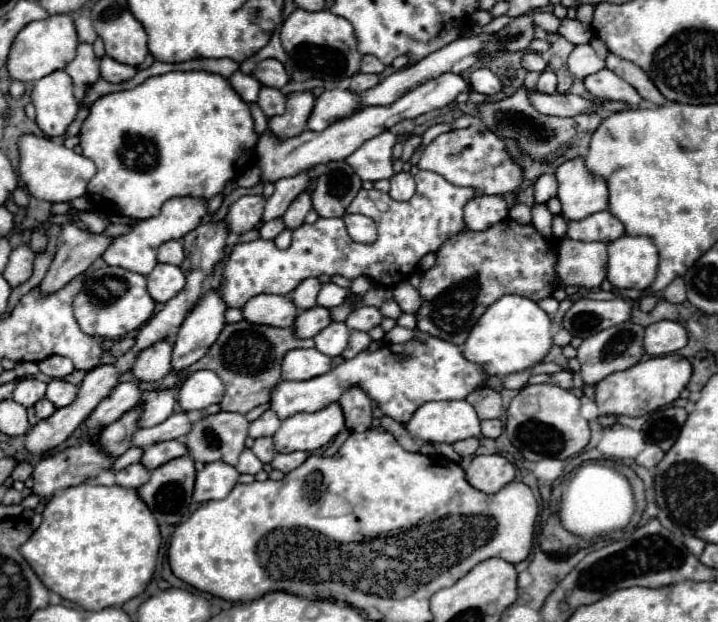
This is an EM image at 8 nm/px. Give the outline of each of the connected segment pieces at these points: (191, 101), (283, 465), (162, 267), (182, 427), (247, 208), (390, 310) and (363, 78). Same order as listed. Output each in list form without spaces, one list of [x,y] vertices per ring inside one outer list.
[[[171,71],[149,77],[133,89],[99,97],[91,105],[79,137],[83,155],[97,165],[97,173],[87,185],[91,203],[103,213],[133,219],[157,217],[163,203],[175,197],[209,201],[219,195],[243,167],[251,165],[259,139],[247,103],[227,79],[207,71]]]
[[[293,451],[293,453],[285,453],[285,455],[277,453],[275,459],[271,461],[271,465],[273,465],[273,469],[279,469],[283,473],[289,473],[295,467],[299,467],[305,459],[307,459],[307,453],[305,451]]]
[[[157,263],[147,275],[147,291],[157,303],[167,303],[185,287],[185,275],[179,267],[169,263]]]
[[[173,413],[169,419],[165,419],[163,423],[149,427],[149,429],[137,429],[137,433],[133,433],[133,445],[135,447],[149,447],[161,441],[169,441],[169,439],[179,439],[183,437],[191,427],[189,415],[187,413]]]
[[[245,195],[237,199],[227,209],[227,215],[223,219],[229,233],[241,235],[245,231],[251,231],[263,217],[263,205],[265,205],[265,199],[259,195]]]
[[[387,299],[381,307],[379,307],[379,311],[381,311],[381,315],[383,317],[391,317],[391,319],[399,319],[401,317],[401,309],[399,309],[399,305],[393,301],[393,299]]]
[[[357,73],[349,81],[349,91],[363,93],[363,91],[375,87],[377,83],[379,83],[379,75],[375,75],[375,73]]]

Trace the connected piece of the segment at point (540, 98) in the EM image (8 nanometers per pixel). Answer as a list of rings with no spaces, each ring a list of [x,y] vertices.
[[[531,91],[529,99],[539,113],[555,115],[555,117],[575,117],[575,115],[581,115],[581,113],[595,113],[601,107],[601,105],[589,101],[589,99],[583,99],[583,97],[571,95],[571,93],[543,95],[543,93]]]

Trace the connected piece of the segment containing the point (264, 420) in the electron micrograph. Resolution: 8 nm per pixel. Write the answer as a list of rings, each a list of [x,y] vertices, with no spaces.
[[[269,409],[269,411],[265,411],[259,419],[255,419],[255,421],[249,425],[249,437],[251,437],[251,439],[271,437],[271,435],[279,429],[279,425],[281,425],[279,417]]]

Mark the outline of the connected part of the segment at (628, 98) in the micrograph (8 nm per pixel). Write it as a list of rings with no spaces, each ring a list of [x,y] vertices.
[[[601,69],[589,77],[585,77],[587,91],[597,99],[611,99],[611,101],[625,101],[631,107],[637,107],[641,103],[641,95],[621,77],[617,77],[609,69]]]

